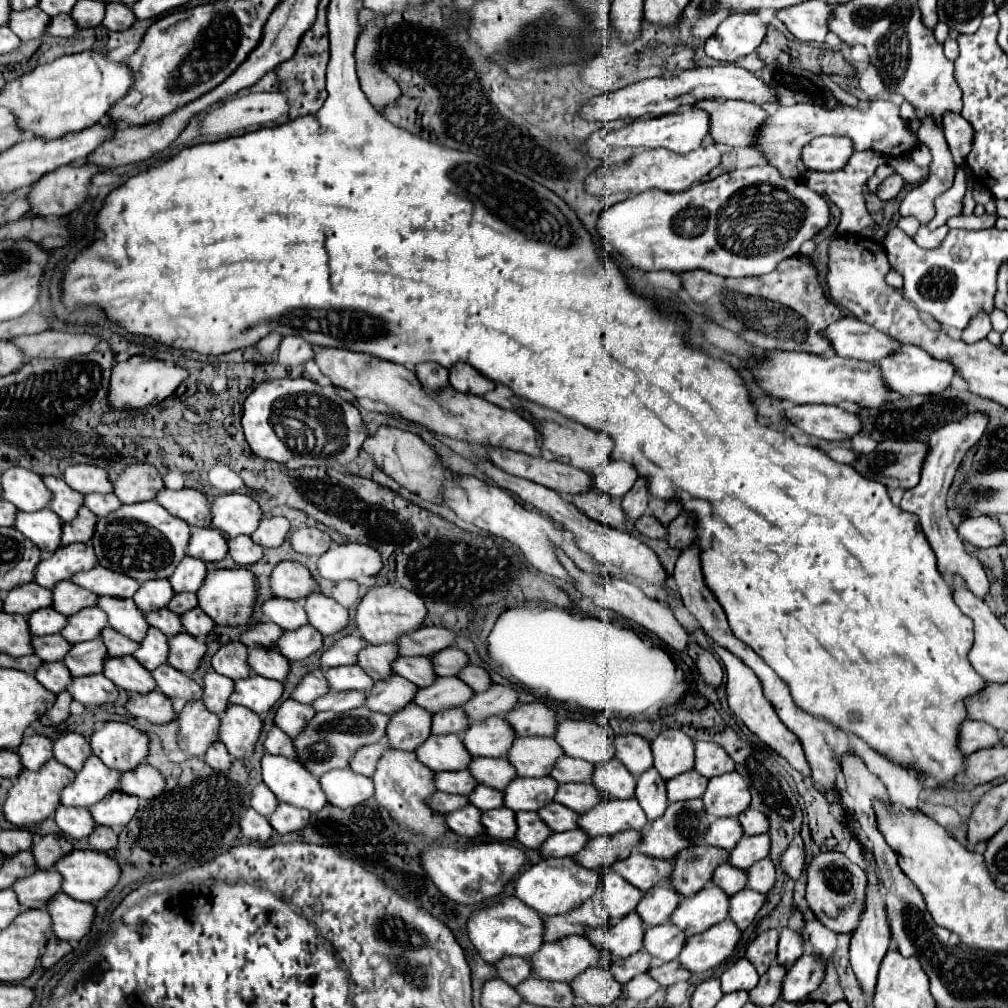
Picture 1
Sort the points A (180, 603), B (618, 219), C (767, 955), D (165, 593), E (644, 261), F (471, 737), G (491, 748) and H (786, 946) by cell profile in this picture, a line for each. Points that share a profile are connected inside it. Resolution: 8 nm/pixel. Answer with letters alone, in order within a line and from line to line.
A
B E
C
D
F G
H

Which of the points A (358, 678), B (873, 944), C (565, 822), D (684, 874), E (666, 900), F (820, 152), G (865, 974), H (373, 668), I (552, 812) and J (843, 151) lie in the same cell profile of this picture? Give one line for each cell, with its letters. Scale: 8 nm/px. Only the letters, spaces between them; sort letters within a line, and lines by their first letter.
A
B G
C I
D
E
F J
H

